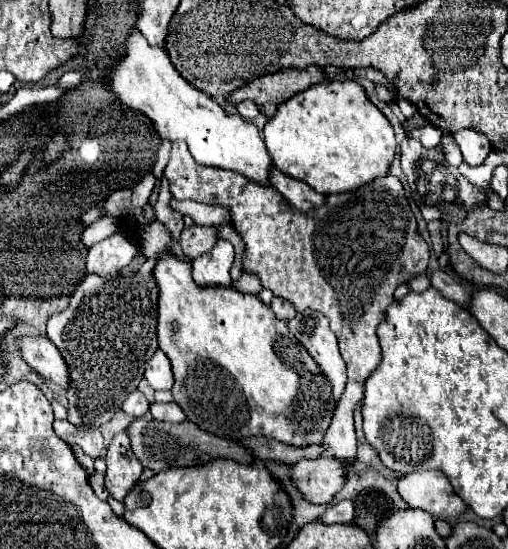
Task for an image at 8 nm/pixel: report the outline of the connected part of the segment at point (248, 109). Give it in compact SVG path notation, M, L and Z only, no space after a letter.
M244 101L244 103L238 103L236 105L236 109L238 109L238 113L240 113L240 117L242 119L246 119L246 121L252 121L260 111L258 111L258 107L252 103L252 101Z

